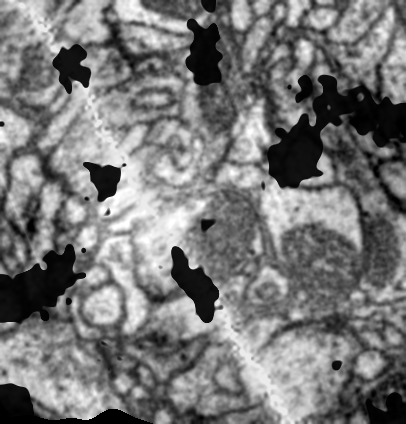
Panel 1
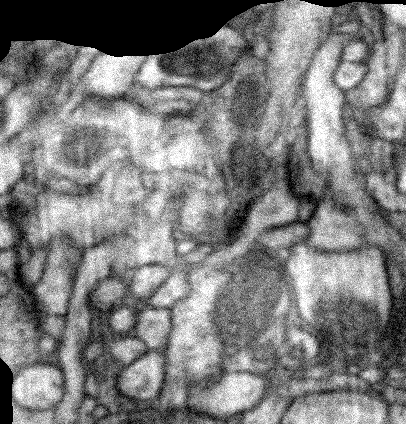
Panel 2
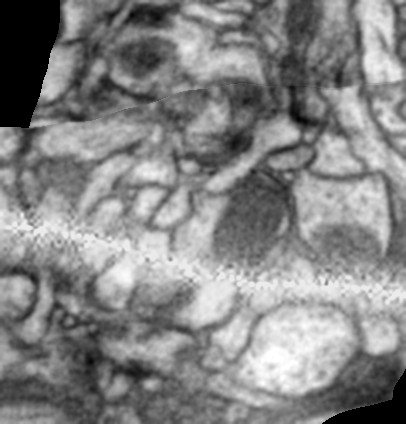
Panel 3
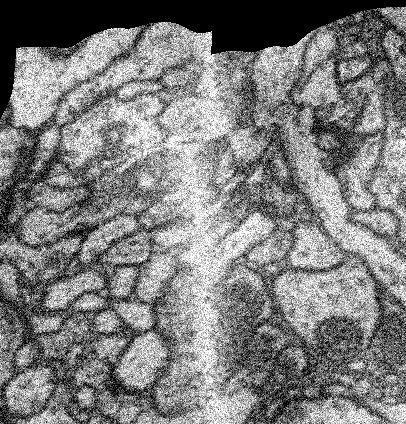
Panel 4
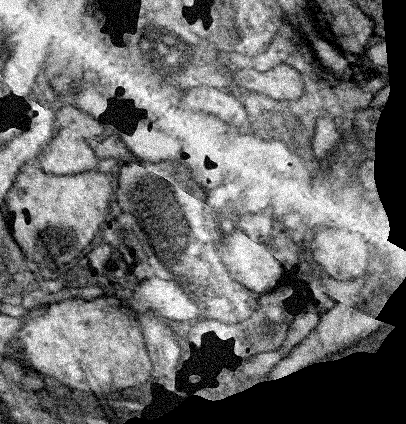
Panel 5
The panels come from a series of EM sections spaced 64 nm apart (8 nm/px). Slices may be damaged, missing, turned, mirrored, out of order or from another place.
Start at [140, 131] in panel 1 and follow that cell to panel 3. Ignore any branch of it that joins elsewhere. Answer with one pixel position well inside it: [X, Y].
[155, 138]

